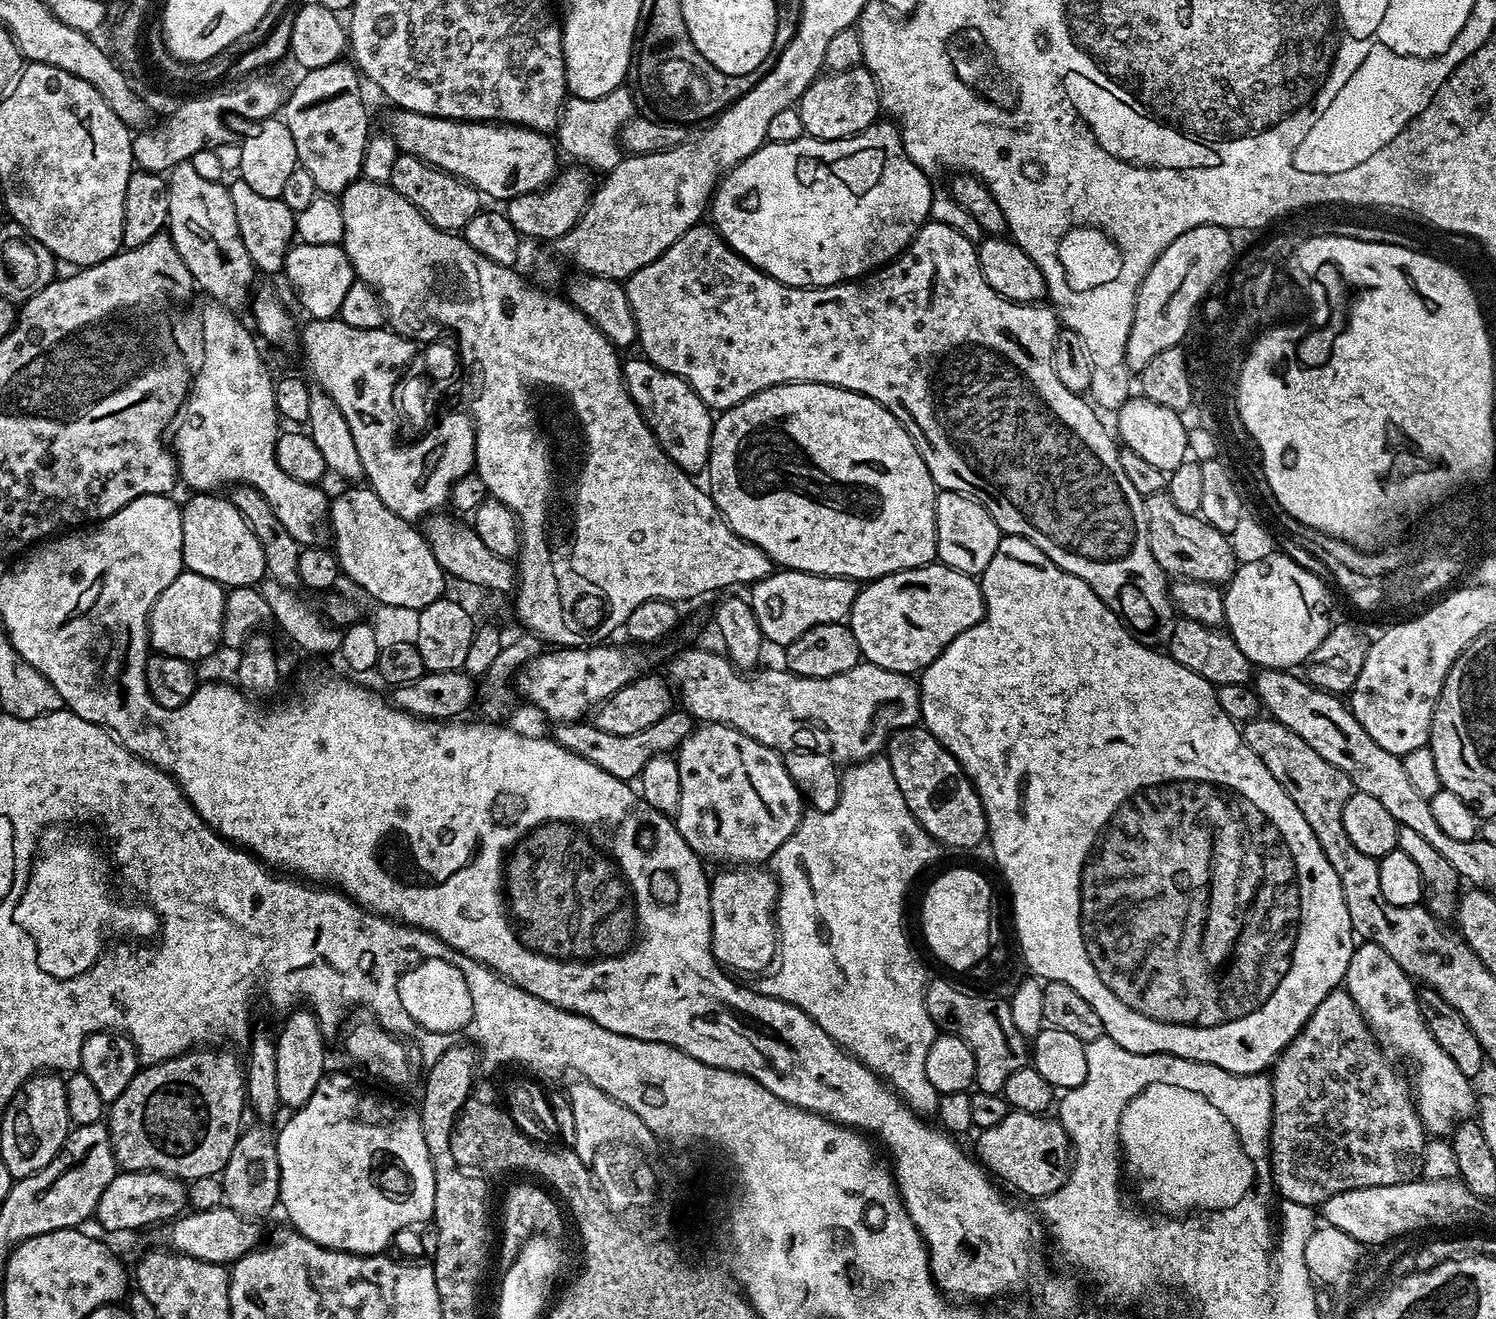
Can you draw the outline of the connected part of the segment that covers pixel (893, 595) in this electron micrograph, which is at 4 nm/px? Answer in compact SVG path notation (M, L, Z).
M933 562L865 583L856 593L846 623L858 638L860 655L867 663L919 674L958 634L970 630L983 617L984 595L979 579Z

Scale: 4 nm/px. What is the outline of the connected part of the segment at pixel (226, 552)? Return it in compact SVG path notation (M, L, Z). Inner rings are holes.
M202 492L189 495L188 505L183 505L182 518L182 561L183 567L194 574L202 574L202 578L210 578L214 582L229 588L251 588L265 579L264 555L258 538L254 538L254 530L238 514L231 499L220 497L220 494Z

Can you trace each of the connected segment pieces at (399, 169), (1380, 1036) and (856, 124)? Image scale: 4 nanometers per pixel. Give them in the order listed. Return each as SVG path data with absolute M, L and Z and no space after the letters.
M400 152L394 158L394 166L390 166L387 183L395 192L402 194L402 198L406 198L410 206L418 206L420 213L444 232L459 233L468 225L470 218L482 211L482 197L474 186L405 152Z
M1360 942L1352 949L1352 957L1346 966L1343 987L1350 994L1350 998L1354 998L1362 1018L1371 1028L1372 1035L1376 1037L1377 1044L1387 1049L1393 1057L1401 1056L1406 1063L1412 1064L1410 1084L1414 1089L1416 1112L1424 1123L1425 1133L1436 1138L1451 1137L1457 1124L1463 1124L1477 1111L1478 1092L1472 1089L1473 1081L1470 1077L1462 1074L1462 1070L1458 1070L1458 1066L1454 1066L1454 1062L1438 1046L1438 1042L1434 1042L1434 1034L1430 1034L1430 1030L1420 1013L1418 988L1412 977L1405 974L1402 966L1398 966L1398 962L1394 962L1394 958L1390 958L1390 954L1386 954L1386 950L1382 950L1382 946L1371 942Z
M863 66L821 75L806 94L802 94L798 107L805 133L816 140L845 140L848 136L857 136L877 123L879 116L876 115L882 112L876 80Z

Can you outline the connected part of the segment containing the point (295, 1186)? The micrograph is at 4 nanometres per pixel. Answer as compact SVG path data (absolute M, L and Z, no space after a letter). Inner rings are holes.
M344 1072L325 1074L320 1079L314 1094L305 1102L303 1108L297 1108L292 1116L275 1133L278 1166L280 1167L279 1203L293 1229L310 1242L323 1248L333 1248L339 1252L357 1252L360 1256L375 1256L383 1253L391 1245L394 1234L402 1230L402 1226L410 1226L410 1222L422 1222L432 1219L434 1210L434 1166L430 1162L430 1150L426 1150L426 1138L422 1138L422 1122L420 1113L415 1107L407 1108L404 1104L395 1104L384 1096L375 1096L364 1088L359 1088Z

